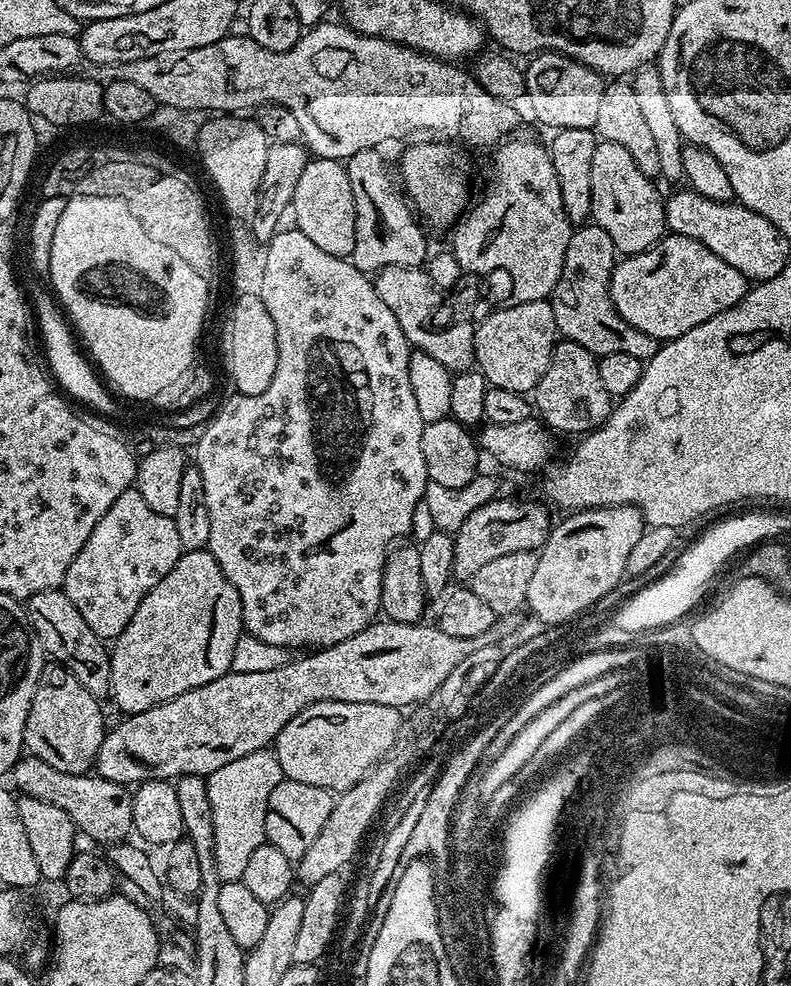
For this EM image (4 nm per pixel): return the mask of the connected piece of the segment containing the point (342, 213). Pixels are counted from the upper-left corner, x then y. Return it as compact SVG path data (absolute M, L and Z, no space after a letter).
M309 159L306 170L302 170L298 187L294 190L290 212L296 215L295 227L306 234L314 246L326 250L326 254L351 257L356 233L354 190L350 186L347 167L341 161Z

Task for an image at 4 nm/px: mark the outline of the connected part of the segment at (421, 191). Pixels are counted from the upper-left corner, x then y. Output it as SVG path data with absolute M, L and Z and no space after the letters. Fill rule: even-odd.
M412 142L407 145L409 146L408 149L405 150L404 153L400 156L400 172L398 168L398 176L399 179L402 181L402 188L403 191L406 193L407 199L410 201L411 207L415 209L417 213L421 217L424 216L426 219L428 219L427 227L429 229L432 228L445 228L445 230L451 229L453 225L455 225L456 221L460 219L461 216L464 215L466 209L469 207L470 199L468 200L468 176L466 173L464 173L464 168L462 165L460 165L460 160L458 157L456 157L456 152L454 149L452 149L453 145L448 142L428 142L432 144L416 144L420 142Z

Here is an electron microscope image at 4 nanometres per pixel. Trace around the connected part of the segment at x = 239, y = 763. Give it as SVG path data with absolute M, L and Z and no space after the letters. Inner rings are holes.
M265 750L246 754L246 758L237 758L234 762L229 762L227 766L222 766L222 770L218 770L214 774L214 779L208 784L209 802L213 812L213 828L216 835L217 868L220 878L224 882L243 881L246 865L250 863L254 850L258 850L258 846L266 843L266 810L270 802L270 794L274 794L274 786L278 786L283 779L285 779L285 774L282 766L278 766L275 751Z

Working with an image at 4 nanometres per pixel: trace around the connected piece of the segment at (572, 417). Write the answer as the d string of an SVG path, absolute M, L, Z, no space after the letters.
M561 339L552 351L552 361L534 389L534 408L539 419L557 433L587 434L603 428L614 407L614 398L598 378L597 357L578 342Z

